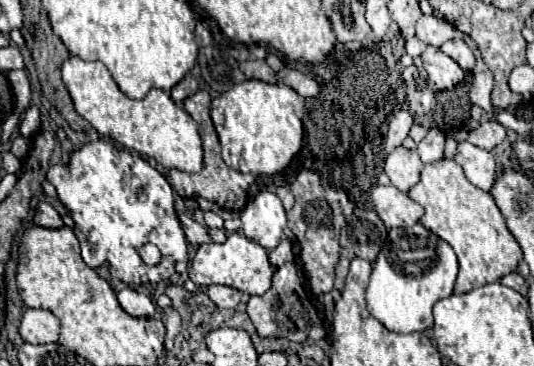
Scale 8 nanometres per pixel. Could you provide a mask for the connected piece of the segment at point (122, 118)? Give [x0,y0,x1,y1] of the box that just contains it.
[61,57,203,173]

